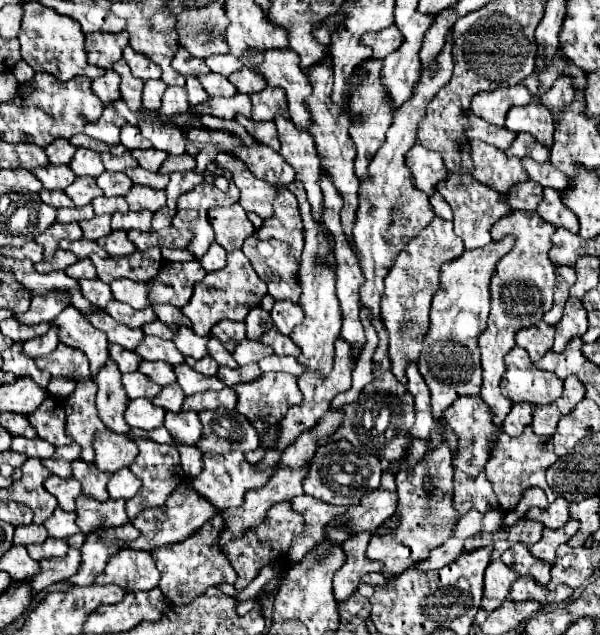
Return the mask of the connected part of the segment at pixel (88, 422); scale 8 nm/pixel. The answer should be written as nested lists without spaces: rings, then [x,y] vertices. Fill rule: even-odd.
[[[77,380],[75,392],[63,400],[63,408],[67,412],[67,434],[83,448],[81,458],[87,464],[95,462],[95,450],[91,448],[95,440],[95,432],[103,430],[103,422],[99,420],[95,408],[97,384],[87,380]]]

